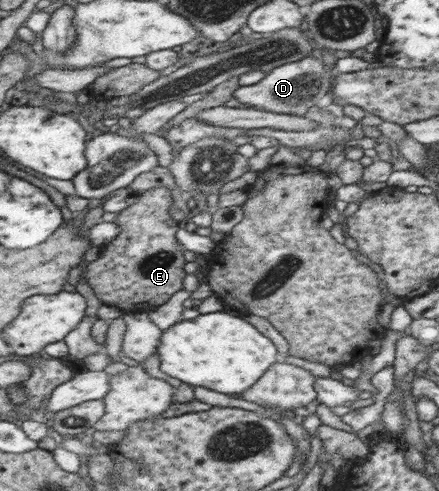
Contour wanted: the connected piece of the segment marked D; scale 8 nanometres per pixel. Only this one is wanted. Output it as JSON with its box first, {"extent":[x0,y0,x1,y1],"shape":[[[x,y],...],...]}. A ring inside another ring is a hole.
{"extent":[232,56,331,116],"shape":[[[311,56],[297,59],[293,62],[285,62],[271,68],[263,79],[253,85],[239,86],[232,93],[232,98],[243,105],[243,108],[252,108],[258,111],[271,111],[289,115],[304,116],[307,110],[313,106],[319,106],[325,102],[325,92],[331,85],[329,71],[321,59]]]}

